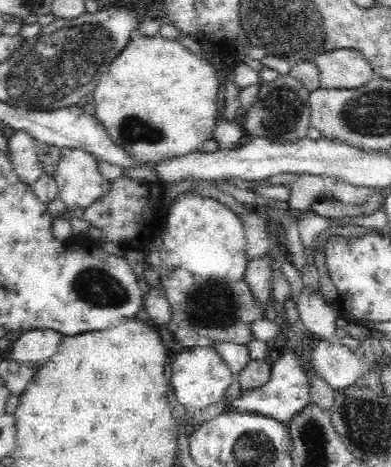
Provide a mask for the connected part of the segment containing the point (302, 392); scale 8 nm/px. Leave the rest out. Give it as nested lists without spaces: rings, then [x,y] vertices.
[[[287,345],[287,349],[281,357],[277,359],[277,361],[273,361],[273,364],[270,365],[271,373],[265,385],[258,388],[241,390],[239,399],[233,400],[227,405],[225,410],[236,409],[243,413],[255,413],[257,415],[271,417],[280,422],[289,422],[290,419],[310,401],[310,379],[308,378],[308,373],[304,371],[304,367],[302,367],[304,364],[302,361],[301,356],[297,354],[297,350]]]

